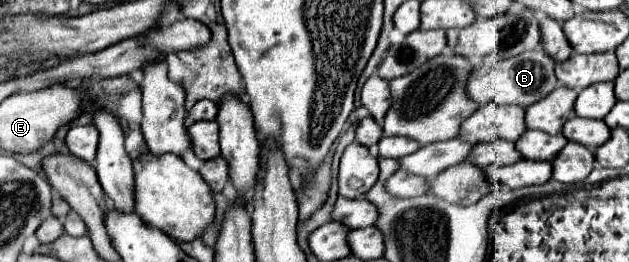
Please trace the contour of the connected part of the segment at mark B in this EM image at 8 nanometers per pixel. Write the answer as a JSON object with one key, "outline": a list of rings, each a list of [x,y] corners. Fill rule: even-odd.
{"outline":[[[533,49],[533,51],[525,51],[511,59],[503,59],[499,63],[495,63],[493,67],[489,67],[489,65],[475,67],[469,77],[469,83],[467,83],[467,95],[473,101],[477,101],[479,105],[495,101],[499,105],[515,103],[515,105],[529,107],[529,105],[537,103],[539,99],[547,97],[555,87],[557,87],[555,61],[549,61],[549,57],[545,57],[545,53],[541,53],[541,49]]]}

